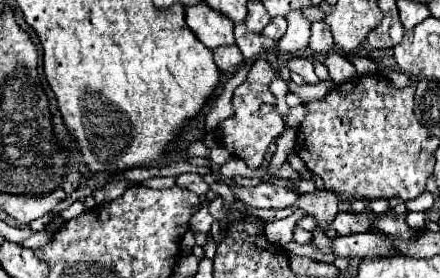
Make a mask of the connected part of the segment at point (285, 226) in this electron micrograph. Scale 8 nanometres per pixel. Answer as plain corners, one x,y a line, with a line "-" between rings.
293,212
289,218
277,220
277,222
267,222
265,224
265,236
271,244
285,246
287,242
293,240
293,226
297,224
299,218
303,218
303,212

